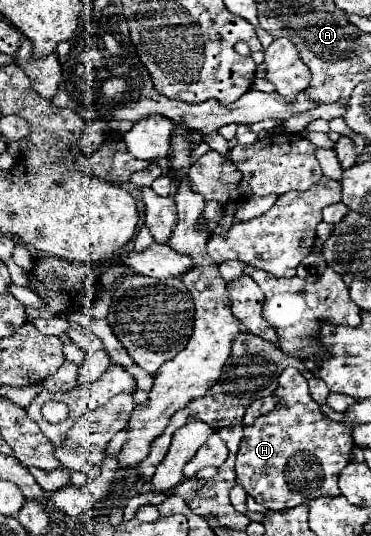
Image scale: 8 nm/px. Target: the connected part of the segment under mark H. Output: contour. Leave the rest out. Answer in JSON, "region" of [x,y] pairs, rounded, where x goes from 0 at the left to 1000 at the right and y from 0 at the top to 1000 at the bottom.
{"region":[[[776,687],[755,698],[739,739],[749,746],[744,761],[690,780],[679,795],[658,795],[658,817],[636,847],[636,896],[695,940],[728,951],[771,951],[803,940],[825,940],[830,933],[857,925],[916,925],[911,884],[943,862],[943,843],[954,836],[949,799],[889,784],[863,765],[863,757],[841,746],[830,731],[819,701],[798,687]]]}

